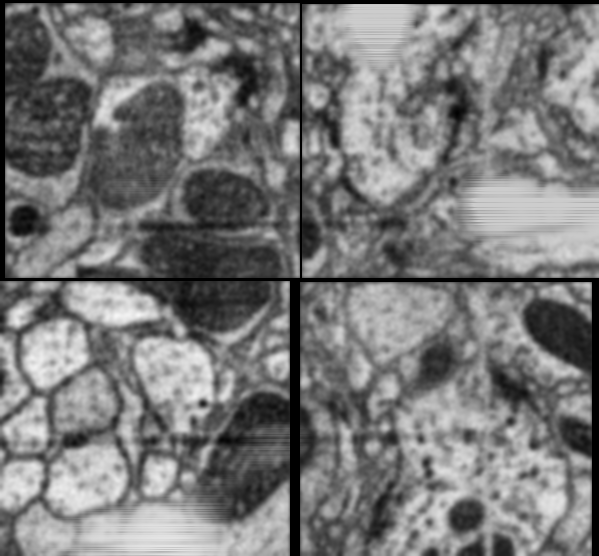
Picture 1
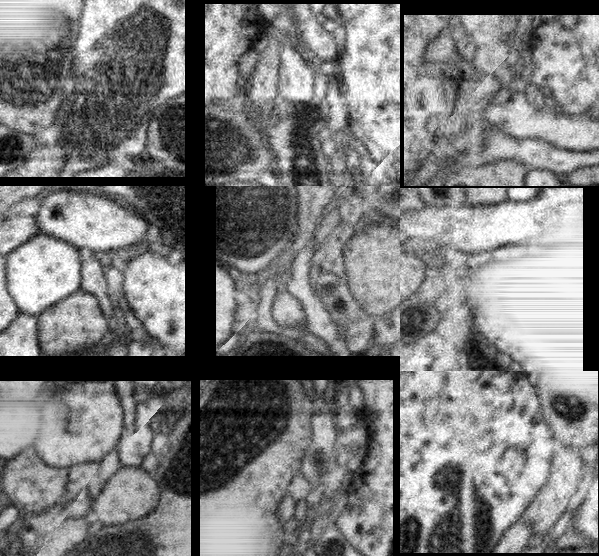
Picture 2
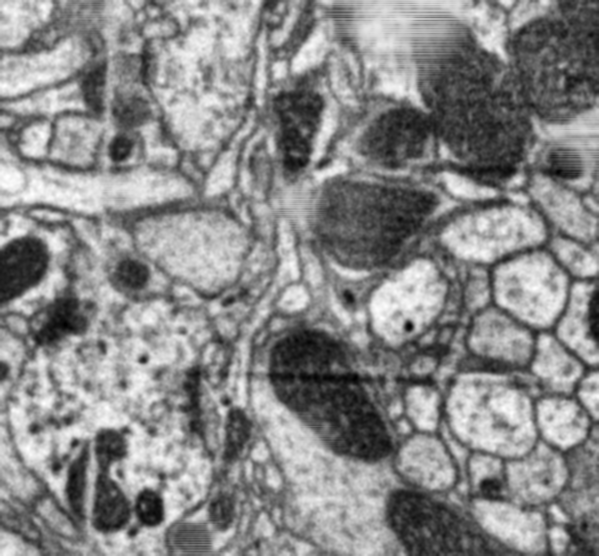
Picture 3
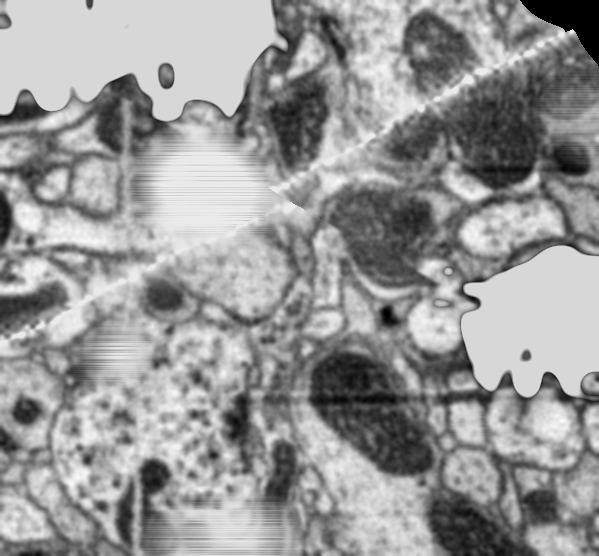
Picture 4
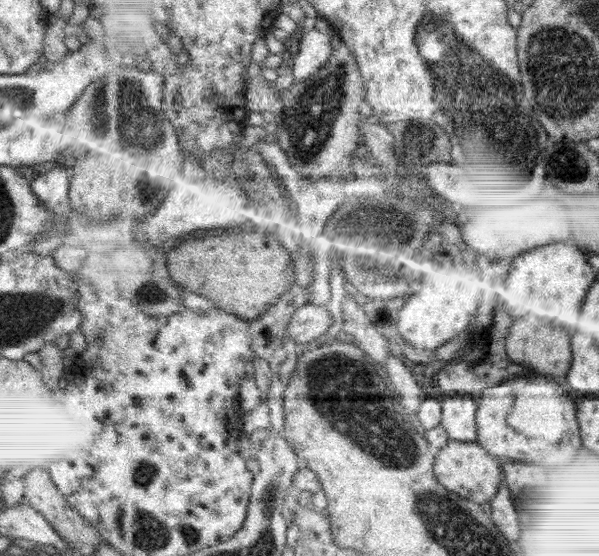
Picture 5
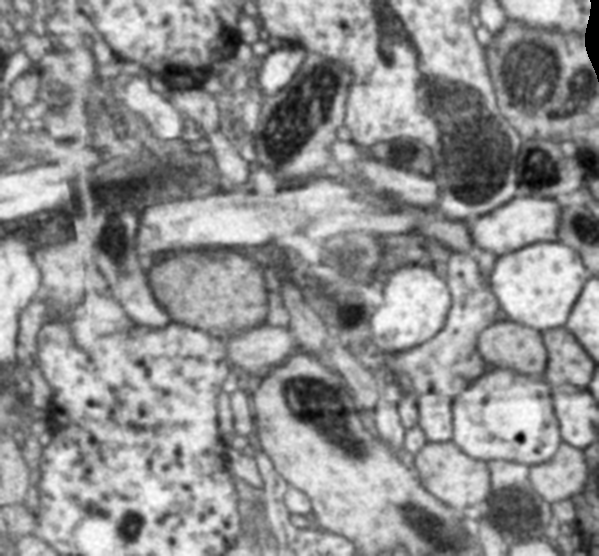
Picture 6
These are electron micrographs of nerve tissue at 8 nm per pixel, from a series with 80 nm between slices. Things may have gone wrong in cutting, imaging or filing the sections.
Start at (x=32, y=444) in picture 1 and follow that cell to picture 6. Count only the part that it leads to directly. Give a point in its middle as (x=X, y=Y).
(x=570, y=366)

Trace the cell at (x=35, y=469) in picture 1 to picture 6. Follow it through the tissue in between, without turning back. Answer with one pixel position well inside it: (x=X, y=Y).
(x=583, y=421)

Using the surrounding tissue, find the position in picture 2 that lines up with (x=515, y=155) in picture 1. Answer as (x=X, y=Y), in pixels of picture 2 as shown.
(x=501, y=138)

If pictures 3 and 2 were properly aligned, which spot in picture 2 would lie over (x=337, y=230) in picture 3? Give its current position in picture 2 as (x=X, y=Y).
(x=268, y=221)

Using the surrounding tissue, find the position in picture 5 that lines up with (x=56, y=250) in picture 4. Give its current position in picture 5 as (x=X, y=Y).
(x=57, y=243)

